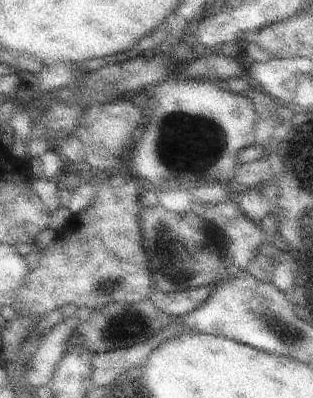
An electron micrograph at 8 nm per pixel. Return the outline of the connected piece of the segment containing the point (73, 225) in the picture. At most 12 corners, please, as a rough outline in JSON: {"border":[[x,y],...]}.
{"border":[[141,194],[95,200],[17,286],[17,316],[149,300]]}

